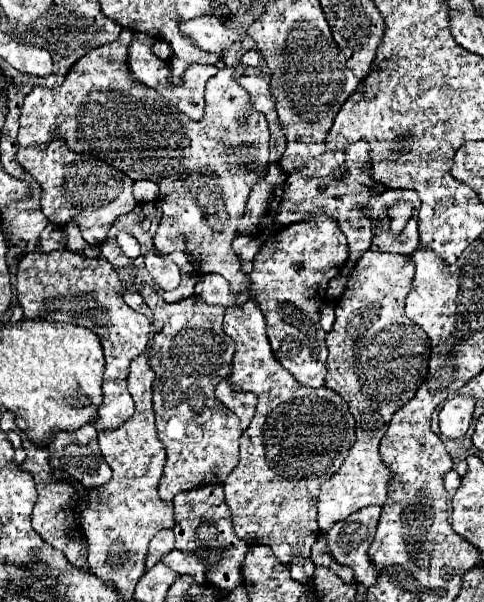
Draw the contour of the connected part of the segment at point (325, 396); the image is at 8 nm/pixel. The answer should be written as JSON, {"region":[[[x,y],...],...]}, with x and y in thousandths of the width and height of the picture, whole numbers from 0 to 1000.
{"region":[[[514,497],[502,510],[486,510],[494,517],[465,517],[461,550],[486,566],[481,613],[469,623],[481,650],[523,650],[535,663],[531,686],[502,716],[496,728],[494,772],[469,792],[465,832],[477,846],[477,865],[486,889],[510,905],[543,902],[556,905],[581,939],[597,939],[610,925],[634,929],[643,922],[643,909],[659,892],[655,872],[655,826],[659,809],[671,796],[680,796],[721,756],[725,733],[733,729],[733,696],[717,679],[717,669],[676,643],[626,643],[614,630],[564,593],[548,533],[535,510]]]}

